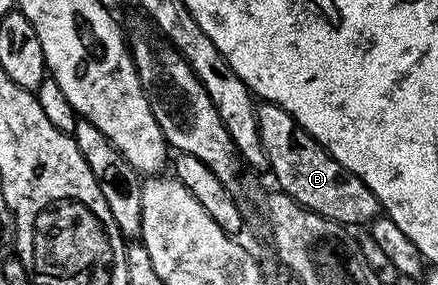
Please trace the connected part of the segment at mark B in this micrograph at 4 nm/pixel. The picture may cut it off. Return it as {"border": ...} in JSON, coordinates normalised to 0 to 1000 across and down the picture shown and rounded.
{"border":[[[591,365],[589,442],[614,604],[626,604],[632,660],[676,716],[792,796],[842,793],[865,758],[868,723],[854,674],[813,611],[788,593],[658,389],[637,368]]]}

